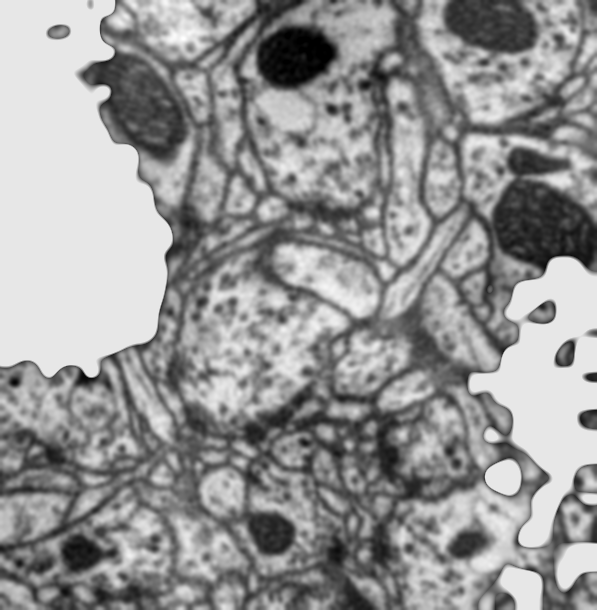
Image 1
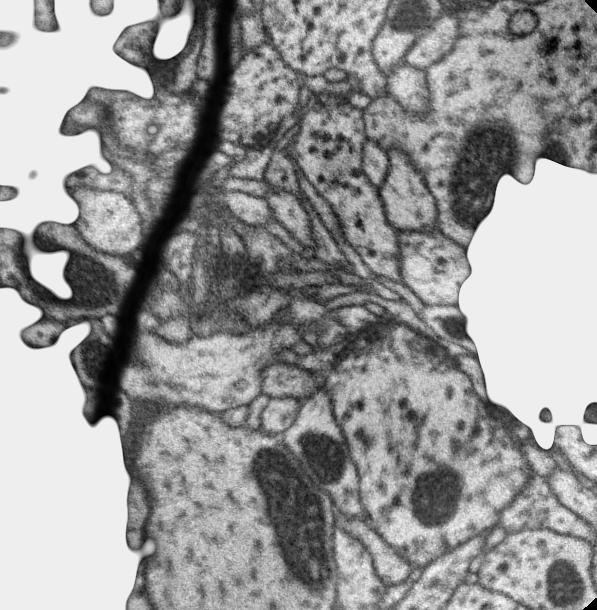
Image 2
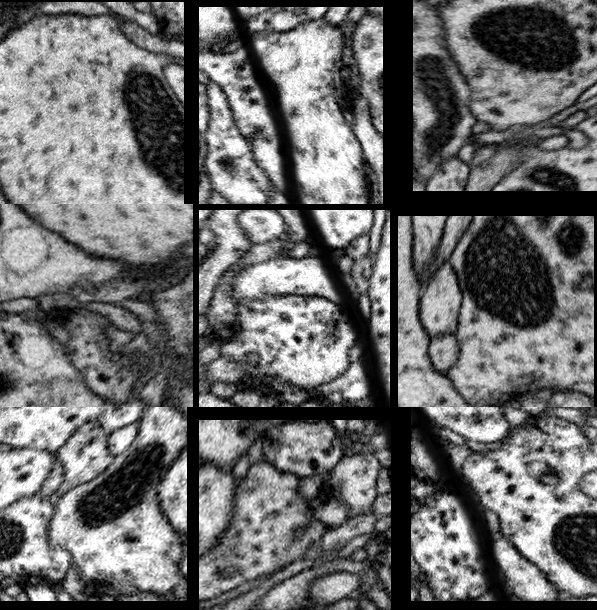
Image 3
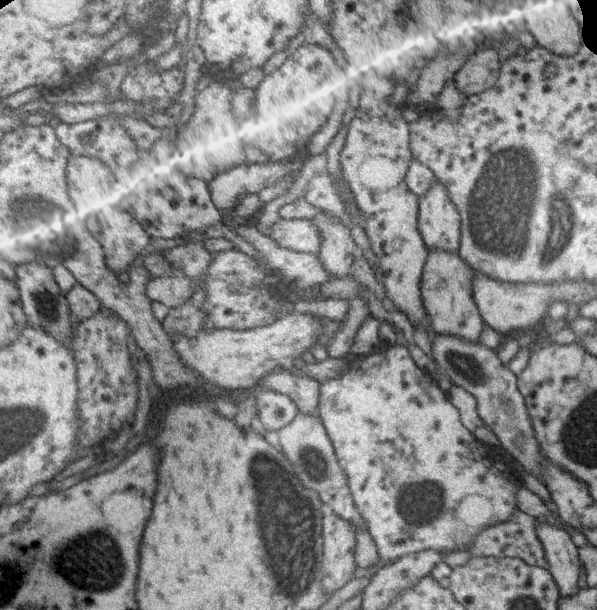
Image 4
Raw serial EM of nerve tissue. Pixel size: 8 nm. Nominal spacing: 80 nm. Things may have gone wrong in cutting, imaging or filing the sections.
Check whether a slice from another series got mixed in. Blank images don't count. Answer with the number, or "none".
none

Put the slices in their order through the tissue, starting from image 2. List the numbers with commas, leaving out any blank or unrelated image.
2, 4, 3, 1

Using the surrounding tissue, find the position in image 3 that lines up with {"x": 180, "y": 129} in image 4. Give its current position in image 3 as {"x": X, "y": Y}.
{"x": 330, "y": 520}

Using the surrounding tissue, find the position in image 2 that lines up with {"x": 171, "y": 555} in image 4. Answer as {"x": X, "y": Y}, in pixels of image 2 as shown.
{"x": 181, "y": 542}

